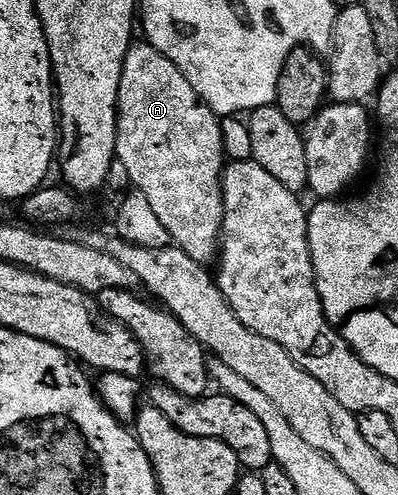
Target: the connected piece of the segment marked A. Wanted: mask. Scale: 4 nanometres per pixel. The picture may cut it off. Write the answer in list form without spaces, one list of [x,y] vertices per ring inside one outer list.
[[[146,42],[132,43],[127,52],[119,87],[119,121],[117,122],[118,167],[127,171],[134,191],[145,194],[149,206],[157,213],[161,226],[171,236],[171,244],[180,248],[193,262],[210,265],[221,251],[223,230],[223,170],[225,155],[222,144],[220,117],[185,82],[185,74],[165,58],[156,48]]]

